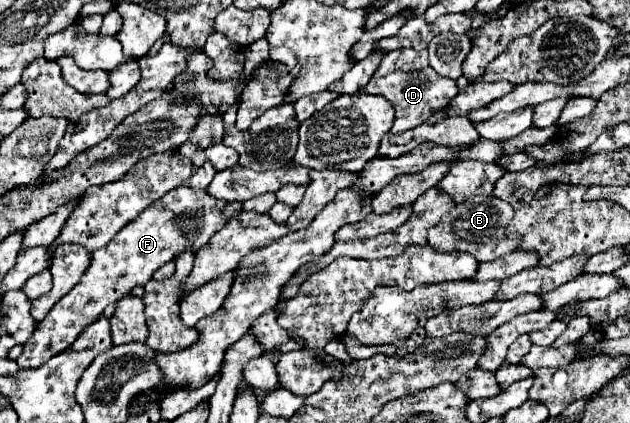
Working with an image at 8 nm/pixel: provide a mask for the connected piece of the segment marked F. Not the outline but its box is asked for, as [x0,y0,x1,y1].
[16,186,226,368]

